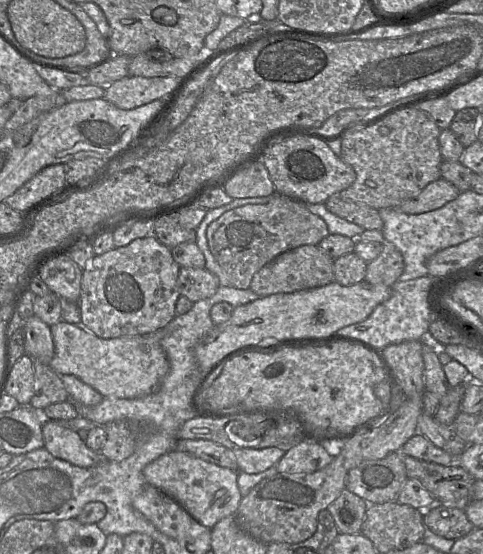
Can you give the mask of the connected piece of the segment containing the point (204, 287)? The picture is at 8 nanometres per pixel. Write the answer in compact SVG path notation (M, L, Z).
M180 267L179 292L193 303L212 297L219 287L219 278L206 268Z

